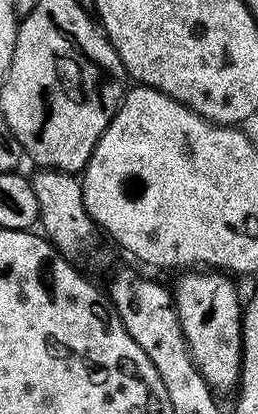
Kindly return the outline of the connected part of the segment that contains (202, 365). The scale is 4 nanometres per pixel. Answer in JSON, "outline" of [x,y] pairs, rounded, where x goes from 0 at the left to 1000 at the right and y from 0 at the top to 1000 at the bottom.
{"outline":[[[868,657],[702,662],[674,693],[678,744],[760,889],[826,944],[903,940],[930,918],[938,862],[938,720],[930,729],[911,679]]]}

